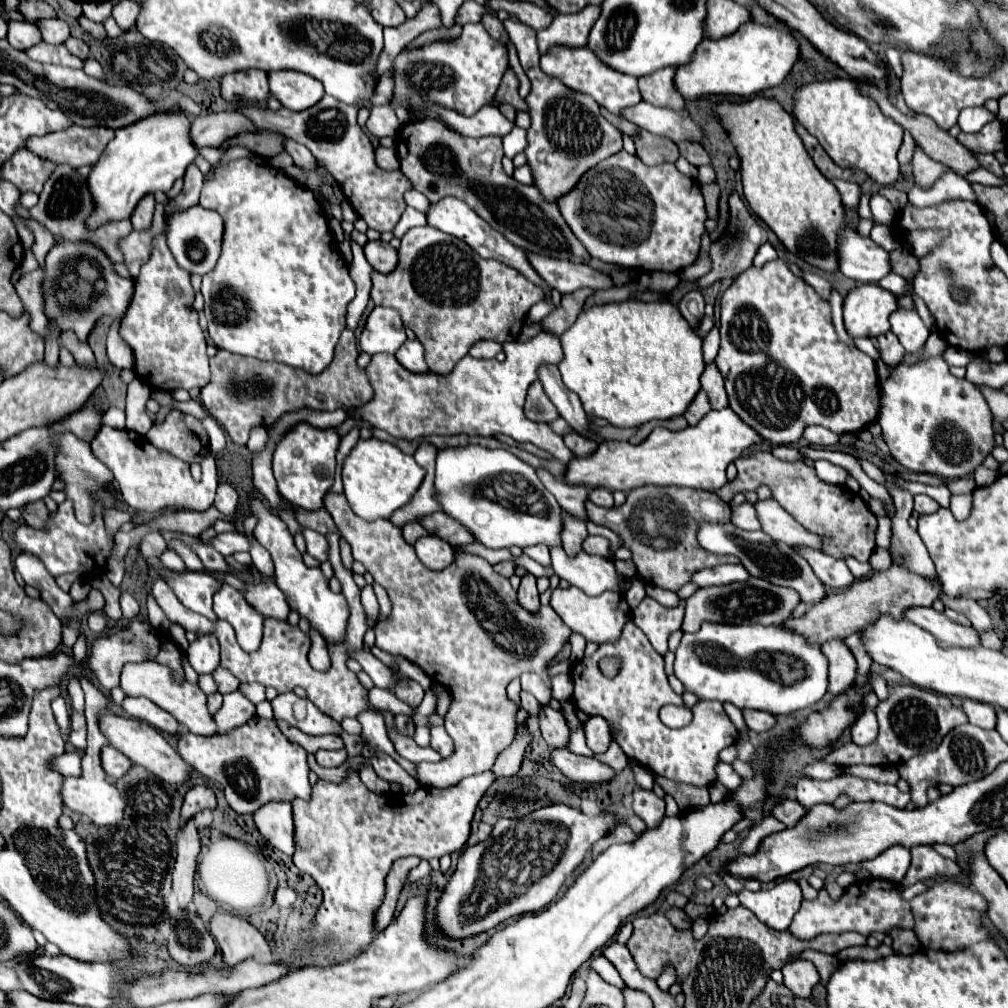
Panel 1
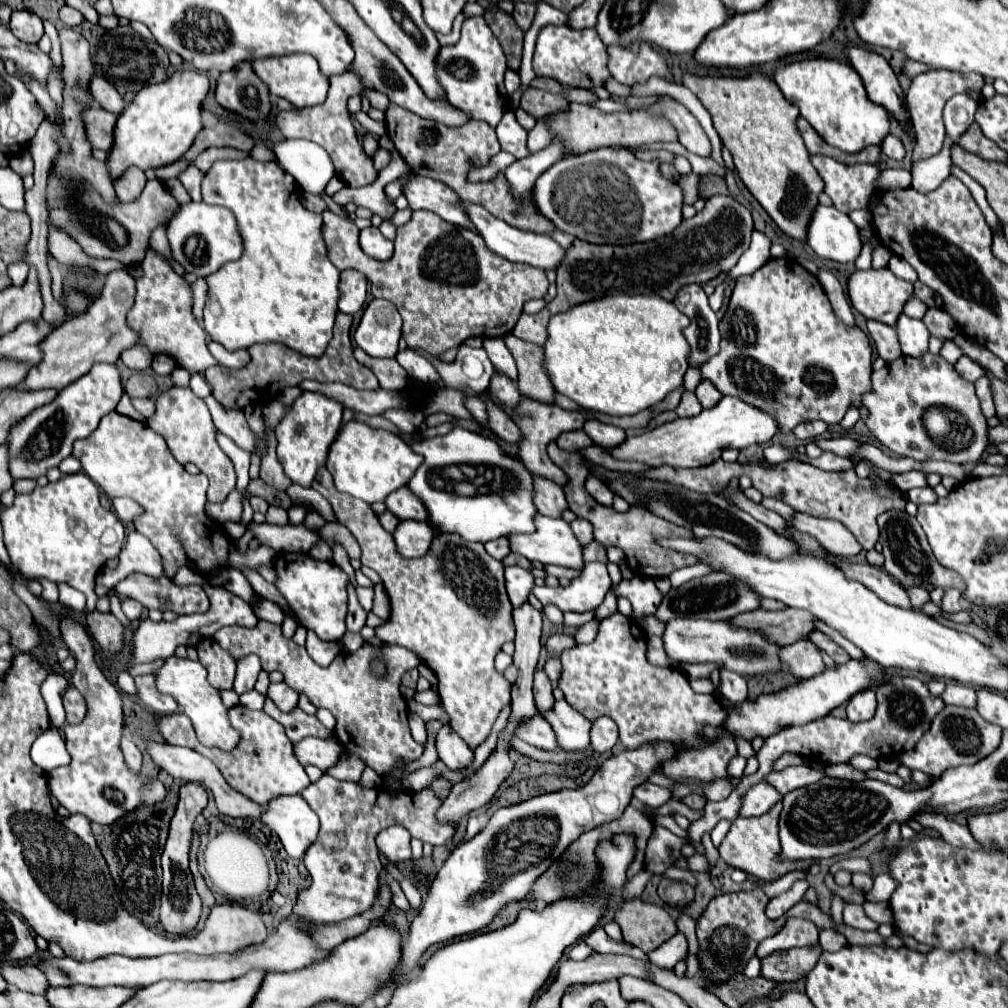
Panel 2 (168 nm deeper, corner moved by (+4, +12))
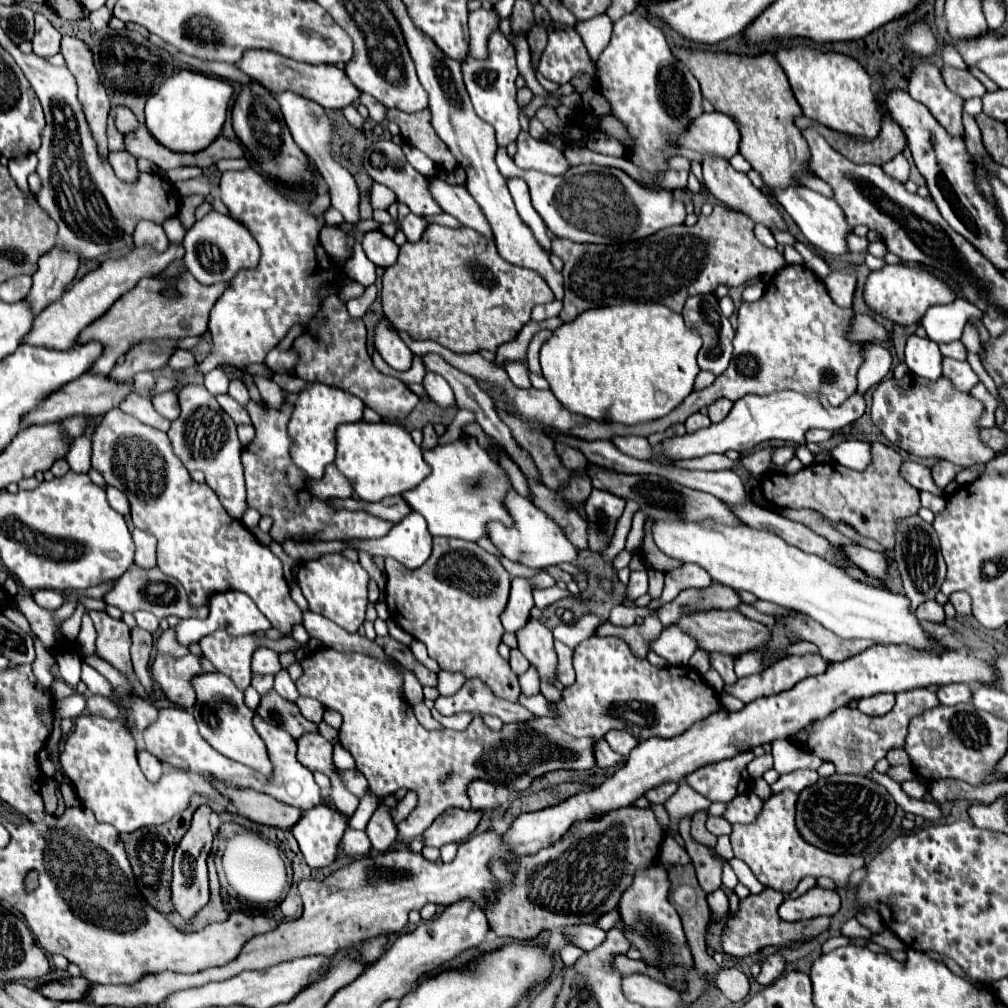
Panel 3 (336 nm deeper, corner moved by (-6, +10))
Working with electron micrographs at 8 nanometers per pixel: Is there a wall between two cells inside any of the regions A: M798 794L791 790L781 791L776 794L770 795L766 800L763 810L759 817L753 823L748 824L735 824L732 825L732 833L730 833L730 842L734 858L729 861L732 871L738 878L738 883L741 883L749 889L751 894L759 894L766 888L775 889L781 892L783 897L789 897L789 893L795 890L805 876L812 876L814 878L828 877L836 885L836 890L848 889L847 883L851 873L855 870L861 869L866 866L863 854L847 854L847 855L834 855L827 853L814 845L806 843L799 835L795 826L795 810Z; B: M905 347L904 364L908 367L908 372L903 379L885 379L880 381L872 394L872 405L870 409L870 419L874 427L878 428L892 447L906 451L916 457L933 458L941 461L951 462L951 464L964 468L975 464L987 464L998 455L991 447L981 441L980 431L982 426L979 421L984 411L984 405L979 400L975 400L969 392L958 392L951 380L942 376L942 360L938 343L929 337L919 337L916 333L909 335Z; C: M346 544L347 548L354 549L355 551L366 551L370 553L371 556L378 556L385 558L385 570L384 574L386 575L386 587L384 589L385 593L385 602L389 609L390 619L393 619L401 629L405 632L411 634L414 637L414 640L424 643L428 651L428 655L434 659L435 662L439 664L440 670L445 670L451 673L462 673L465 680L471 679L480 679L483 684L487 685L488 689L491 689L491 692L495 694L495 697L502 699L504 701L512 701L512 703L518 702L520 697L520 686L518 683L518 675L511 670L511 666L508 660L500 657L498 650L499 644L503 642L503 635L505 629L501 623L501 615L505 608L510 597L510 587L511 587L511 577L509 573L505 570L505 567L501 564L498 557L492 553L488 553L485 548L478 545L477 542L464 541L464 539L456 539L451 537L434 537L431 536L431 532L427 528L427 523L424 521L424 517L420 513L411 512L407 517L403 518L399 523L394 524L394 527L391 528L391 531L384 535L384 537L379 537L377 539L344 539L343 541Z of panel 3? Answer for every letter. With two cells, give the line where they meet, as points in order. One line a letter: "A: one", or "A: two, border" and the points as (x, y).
A: two, border (734, 858), (742, 860), (766, 887)
B: two, border (909, 371), (925, 379), (935, 380), (941, 376)
C: two, border (433, 536), (431, 552), (426, 561), (417, 568), (407, 568), (392, 557), (385, 558)

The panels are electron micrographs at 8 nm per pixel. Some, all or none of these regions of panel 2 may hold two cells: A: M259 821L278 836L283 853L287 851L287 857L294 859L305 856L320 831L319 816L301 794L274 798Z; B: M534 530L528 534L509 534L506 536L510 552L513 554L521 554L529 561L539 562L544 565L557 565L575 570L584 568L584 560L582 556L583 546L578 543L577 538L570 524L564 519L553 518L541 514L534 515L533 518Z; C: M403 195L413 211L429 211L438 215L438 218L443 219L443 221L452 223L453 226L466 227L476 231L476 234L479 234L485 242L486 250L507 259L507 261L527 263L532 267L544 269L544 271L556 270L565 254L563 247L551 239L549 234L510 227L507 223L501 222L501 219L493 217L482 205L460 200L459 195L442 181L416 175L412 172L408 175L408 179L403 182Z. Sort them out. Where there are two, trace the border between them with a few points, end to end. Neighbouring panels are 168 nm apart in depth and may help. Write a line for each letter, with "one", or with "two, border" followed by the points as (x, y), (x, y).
A: one
B: one
C: two, border (460, 200), (458, 204), (476, 230)

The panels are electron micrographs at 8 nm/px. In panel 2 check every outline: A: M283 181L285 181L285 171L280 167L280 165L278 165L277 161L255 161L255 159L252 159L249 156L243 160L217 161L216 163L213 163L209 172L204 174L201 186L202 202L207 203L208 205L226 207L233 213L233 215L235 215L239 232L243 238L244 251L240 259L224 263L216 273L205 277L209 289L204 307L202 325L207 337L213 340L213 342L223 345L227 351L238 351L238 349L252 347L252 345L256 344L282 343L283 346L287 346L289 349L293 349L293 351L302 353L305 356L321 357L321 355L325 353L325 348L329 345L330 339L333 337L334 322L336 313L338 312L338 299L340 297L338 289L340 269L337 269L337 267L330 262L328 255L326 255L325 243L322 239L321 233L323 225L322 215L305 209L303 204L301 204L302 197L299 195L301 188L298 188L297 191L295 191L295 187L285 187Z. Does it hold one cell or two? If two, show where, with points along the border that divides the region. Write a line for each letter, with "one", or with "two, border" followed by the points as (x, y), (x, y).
A: one

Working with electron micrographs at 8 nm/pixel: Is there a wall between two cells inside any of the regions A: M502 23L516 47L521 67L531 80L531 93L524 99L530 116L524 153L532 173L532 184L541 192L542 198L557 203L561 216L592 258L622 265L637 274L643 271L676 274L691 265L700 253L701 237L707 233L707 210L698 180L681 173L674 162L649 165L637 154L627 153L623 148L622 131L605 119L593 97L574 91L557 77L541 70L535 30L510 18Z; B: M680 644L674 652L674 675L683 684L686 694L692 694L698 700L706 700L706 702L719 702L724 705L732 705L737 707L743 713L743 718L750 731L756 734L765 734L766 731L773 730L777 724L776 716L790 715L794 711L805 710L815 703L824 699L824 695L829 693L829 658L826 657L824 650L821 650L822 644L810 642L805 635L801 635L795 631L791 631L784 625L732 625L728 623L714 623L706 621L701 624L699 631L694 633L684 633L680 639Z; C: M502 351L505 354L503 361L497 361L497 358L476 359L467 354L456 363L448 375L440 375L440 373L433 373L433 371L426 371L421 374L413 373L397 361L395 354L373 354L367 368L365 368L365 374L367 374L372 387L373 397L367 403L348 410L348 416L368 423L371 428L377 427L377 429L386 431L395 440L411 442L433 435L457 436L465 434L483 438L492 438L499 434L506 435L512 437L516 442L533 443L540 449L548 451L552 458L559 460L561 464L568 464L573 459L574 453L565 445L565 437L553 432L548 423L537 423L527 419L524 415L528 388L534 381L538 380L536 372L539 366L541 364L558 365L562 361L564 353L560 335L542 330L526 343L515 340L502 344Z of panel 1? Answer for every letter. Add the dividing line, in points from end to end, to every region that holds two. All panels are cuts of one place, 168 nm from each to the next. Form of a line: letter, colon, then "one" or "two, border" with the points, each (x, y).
A: two, border (622, 148), (592, 166), (578, 180), (574, 187), (556, 202)
B: two, border (742, 712), (745, 709), (753, 708), (765, 710), (775, 716)
C: one

